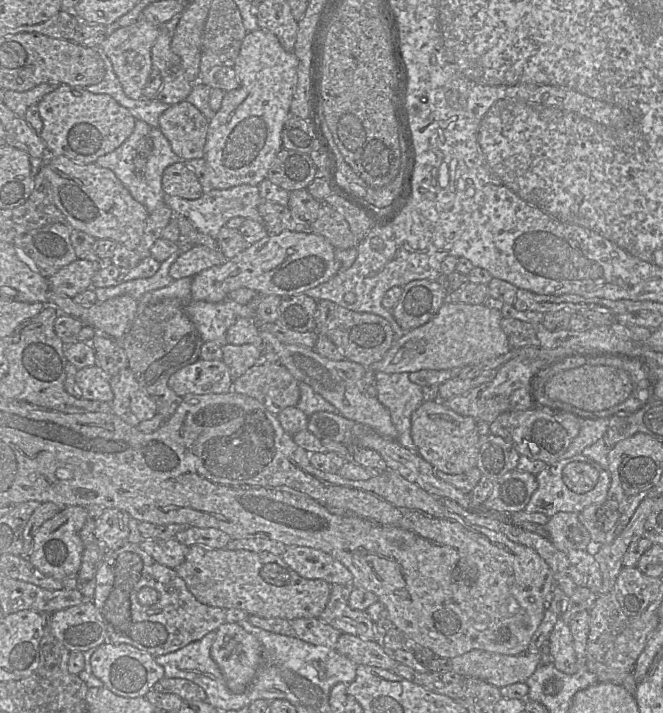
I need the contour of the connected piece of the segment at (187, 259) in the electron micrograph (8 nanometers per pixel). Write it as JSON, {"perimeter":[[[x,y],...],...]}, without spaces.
{"perimeter":[[[193,246],[182,252],[169,268],[172,279],[178,280],[185,277],[193,277],[201,271],[218,266],[227,259],[218,250],[212,250],[206,246]]]}

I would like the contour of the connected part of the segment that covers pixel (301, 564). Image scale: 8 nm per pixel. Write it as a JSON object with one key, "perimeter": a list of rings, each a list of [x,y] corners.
{"perimeter":[[[287,546],[283,561],[306,579],[322,579],[331,585],[352,586],[352,573],[340,561],[319,549]]]}

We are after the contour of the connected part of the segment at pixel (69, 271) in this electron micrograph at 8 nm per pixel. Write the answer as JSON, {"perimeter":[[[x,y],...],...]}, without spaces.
{"perimeter":[[[77,258],[48,278],[51,288],[57,294],[70,298],[92,288],[92,278],[104,262]]]}

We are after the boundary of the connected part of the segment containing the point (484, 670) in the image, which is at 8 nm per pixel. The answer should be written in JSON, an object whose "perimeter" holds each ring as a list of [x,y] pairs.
{"perimeter":[[[472,650],[451,659],[452,671],[483,680],[498,689],[526,680],[540,665],[540,652],[504,655]]]}

